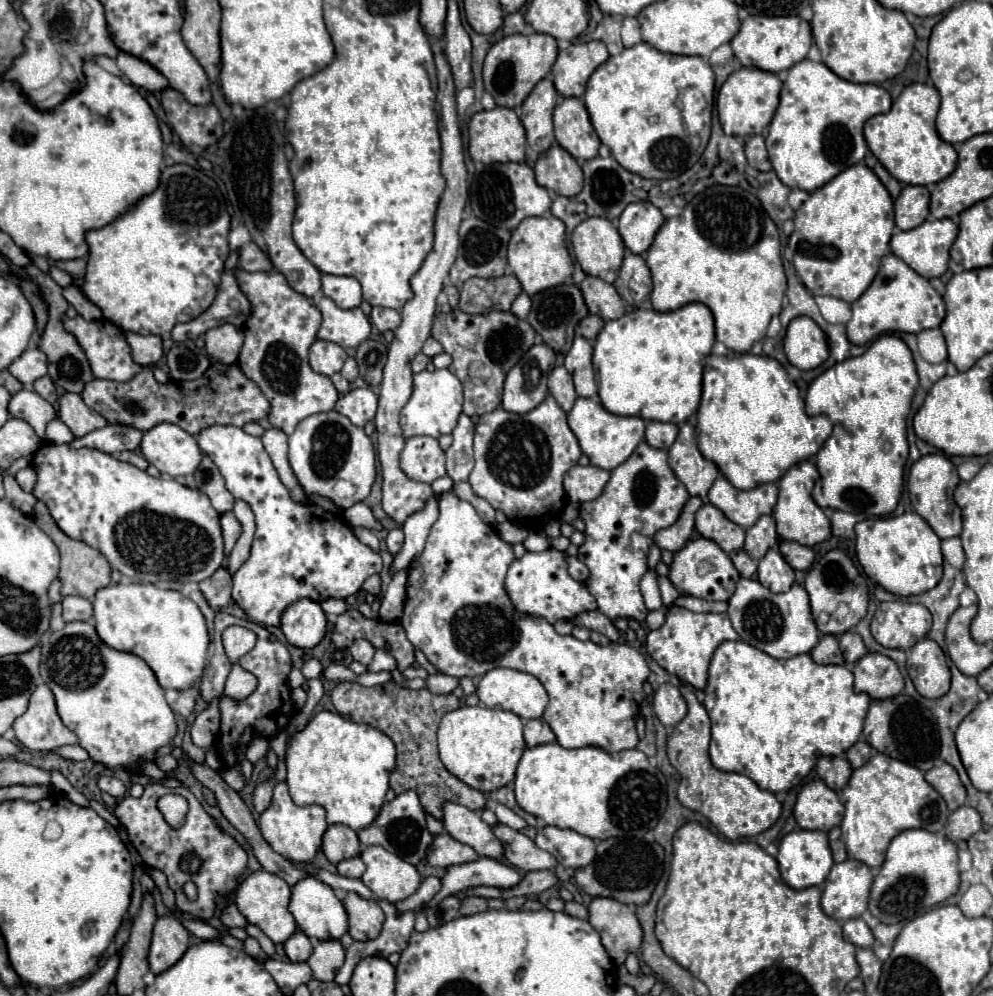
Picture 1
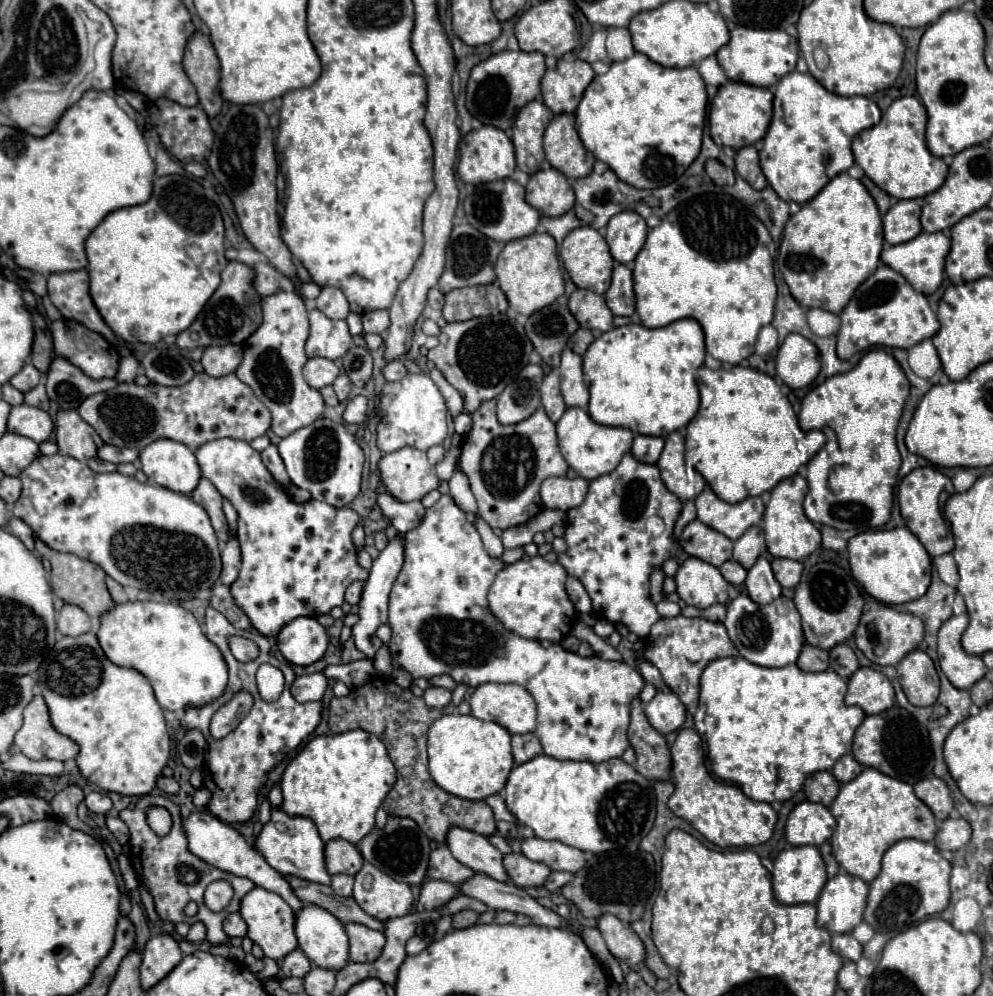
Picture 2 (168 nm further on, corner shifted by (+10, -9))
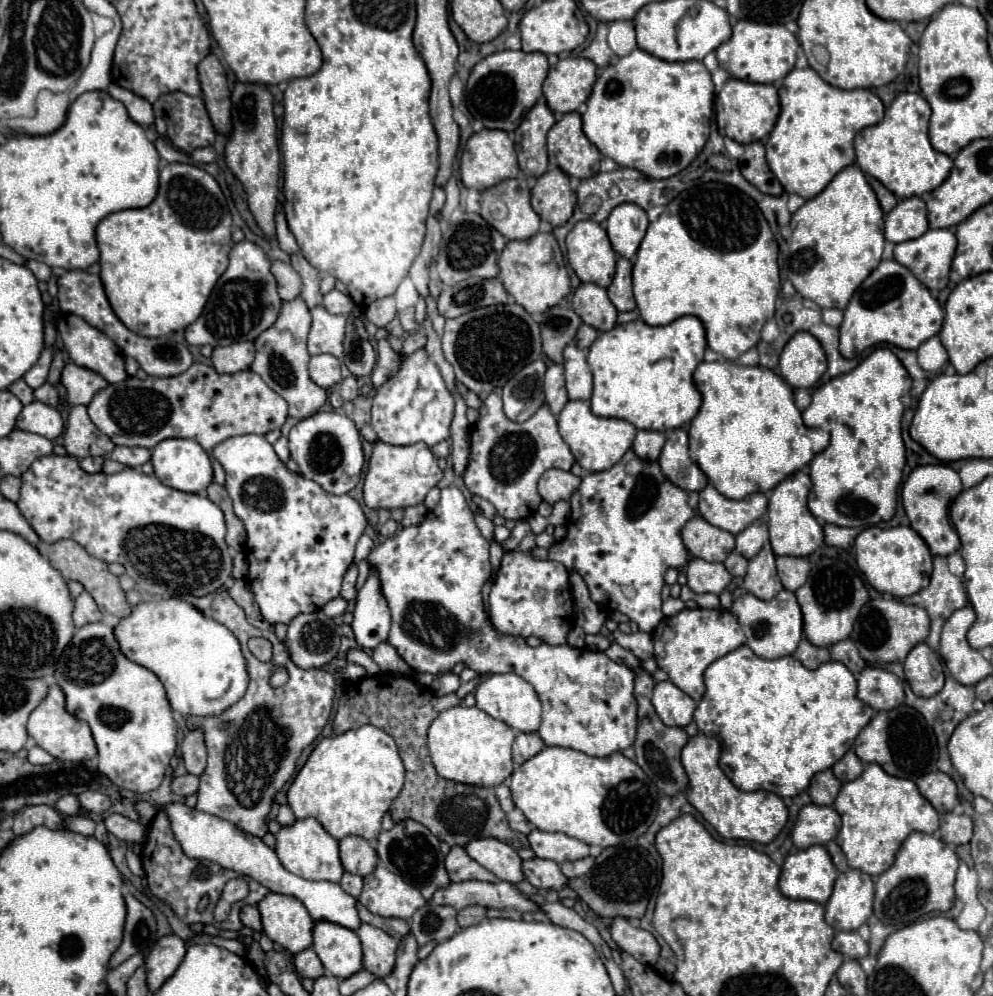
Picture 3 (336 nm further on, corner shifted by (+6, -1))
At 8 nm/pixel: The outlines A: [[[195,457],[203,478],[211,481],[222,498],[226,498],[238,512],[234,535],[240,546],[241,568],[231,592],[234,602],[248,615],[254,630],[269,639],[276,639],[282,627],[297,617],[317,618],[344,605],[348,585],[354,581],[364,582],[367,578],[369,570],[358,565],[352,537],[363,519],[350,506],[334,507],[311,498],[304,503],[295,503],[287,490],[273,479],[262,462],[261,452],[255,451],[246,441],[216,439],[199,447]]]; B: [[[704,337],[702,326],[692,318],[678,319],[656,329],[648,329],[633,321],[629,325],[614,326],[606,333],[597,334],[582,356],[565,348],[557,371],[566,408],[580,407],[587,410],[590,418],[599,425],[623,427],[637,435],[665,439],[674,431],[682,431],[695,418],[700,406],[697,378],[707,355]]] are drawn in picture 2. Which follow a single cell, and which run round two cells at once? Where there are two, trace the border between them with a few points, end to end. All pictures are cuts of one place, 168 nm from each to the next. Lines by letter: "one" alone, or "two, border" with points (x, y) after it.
A: one
B: two, border (582, 356), (581, 372), (588, 390), (587, 409)

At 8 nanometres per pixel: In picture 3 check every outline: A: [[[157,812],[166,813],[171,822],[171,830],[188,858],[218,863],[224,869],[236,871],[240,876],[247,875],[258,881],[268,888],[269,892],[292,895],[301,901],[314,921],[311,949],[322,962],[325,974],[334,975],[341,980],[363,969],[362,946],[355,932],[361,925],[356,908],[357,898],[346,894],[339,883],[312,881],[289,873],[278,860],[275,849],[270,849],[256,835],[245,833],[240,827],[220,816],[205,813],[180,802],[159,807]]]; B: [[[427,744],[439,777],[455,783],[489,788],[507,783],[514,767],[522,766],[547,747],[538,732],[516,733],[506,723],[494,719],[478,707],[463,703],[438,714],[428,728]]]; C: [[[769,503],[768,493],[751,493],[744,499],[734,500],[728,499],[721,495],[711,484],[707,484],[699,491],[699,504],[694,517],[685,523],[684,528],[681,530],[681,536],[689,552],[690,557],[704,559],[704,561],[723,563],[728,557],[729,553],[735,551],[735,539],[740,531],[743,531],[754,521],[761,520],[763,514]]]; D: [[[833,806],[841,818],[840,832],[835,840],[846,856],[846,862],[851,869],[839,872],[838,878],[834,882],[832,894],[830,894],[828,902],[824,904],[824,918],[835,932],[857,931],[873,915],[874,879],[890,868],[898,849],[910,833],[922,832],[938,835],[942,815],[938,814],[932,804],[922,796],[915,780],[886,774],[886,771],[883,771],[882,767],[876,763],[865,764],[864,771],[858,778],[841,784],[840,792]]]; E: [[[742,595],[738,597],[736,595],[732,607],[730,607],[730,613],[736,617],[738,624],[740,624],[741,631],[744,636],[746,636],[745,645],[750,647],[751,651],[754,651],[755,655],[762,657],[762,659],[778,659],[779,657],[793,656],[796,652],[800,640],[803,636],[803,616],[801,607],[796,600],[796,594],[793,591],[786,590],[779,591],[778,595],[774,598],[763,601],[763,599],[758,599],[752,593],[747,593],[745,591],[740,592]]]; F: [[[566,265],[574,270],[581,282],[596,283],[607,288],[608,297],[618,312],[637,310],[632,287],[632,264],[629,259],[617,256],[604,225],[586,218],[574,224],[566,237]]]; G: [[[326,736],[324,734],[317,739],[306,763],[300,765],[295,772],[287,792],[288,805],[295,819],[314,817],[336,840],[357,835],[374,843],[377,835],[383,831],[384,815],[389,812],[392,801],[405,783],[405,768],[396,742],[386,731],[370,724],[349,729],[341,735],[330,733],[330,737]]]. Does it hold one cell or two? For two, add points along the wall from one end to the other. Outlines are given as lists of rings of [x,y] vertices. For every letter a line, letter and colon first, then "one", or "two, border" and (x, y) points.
A: two, border (314, 922), (320, 919), (331, 920), (354, 930)
B: two, border (516, 733), (511, 747), (512, 763), (514, 766)
C: two, border (696, 513), (711, 524), (727, 530), (734, 536)
D: two, border (851, 868), (863, 870), (874, 878)
E: one
F: two, border (617, 256), (613, 277), (607, 287)
G: one

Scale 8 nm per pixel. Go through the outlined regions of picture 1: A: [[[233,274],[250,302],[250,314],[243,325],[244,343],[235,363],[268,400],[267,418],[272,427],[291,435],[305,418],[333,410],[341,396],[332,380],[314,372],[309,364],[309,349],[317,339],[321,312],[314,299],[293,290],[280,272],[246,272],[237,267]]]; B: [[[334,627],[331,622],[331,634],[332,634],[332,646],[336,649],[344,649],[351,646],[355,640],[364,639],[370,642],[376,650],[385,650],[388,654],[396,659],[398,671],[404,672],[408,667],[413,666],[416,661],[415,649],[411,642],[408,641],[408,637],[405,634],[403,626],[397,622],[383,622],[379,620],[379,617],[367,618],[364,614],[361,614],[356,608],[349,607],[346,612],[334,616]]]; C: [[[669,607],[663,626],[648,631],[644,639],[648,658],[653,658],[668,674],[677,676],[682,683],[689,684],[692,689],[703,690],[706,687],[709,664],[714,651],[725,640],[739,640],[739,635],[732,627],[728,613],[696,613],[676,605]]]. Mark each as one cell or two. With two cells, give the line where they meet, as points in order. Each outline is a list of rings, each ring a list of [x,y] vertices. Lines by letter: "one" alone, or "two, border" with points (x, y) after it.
A: one
B: one
C: one

